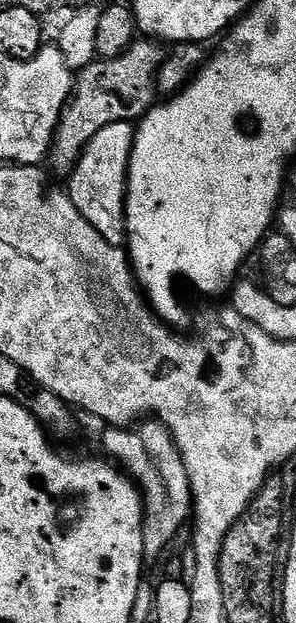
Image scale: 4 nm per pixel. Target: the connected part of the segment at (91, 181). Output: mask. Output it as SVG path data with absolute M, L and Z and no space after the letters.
M119 121L102 127L94 139L85 147L76 166L67 178L68 198L78 207L78 211L111 245L123 246L128 236L126 202L128 199L128 164L132 162L132 145L136 142L136 129L133 122Z

